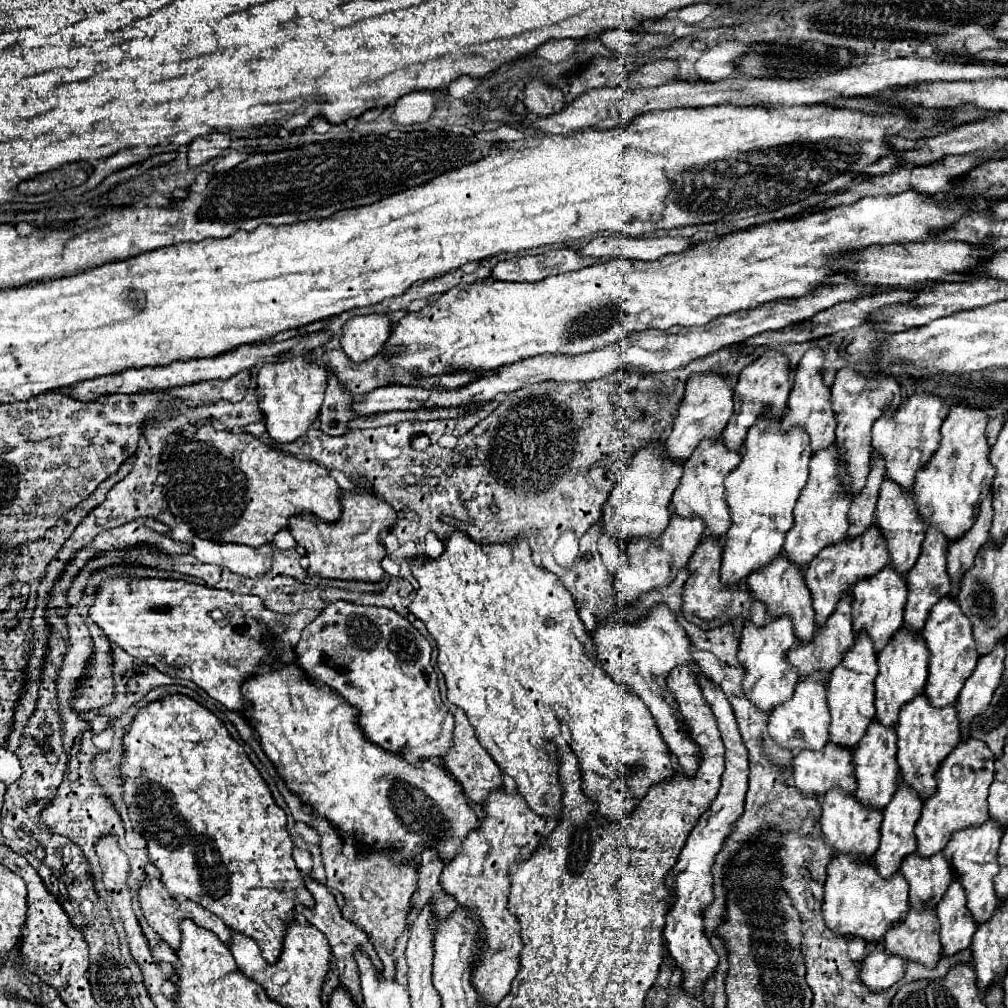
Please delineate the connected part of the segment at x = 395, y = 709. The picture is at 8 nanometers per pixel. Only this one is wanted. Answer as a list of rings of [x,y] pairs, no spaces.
[[[335,602],[303,630],[297,644],[297,662],[313,684],[329,686],[359,712],[357,724],[369,742],[387,752],[401,754],[413,764],[431,758],[443,760],[453,746],[453,716],[441,702],[437,674],[431,666],[431,650],[427,638],[397,612],[353,602]]]

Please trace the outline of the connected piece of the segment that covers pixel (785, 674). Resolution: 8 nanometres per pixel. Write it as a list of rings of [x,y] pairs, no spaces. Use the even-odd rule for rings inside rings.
[[[783,616],[779,620],[771,620],[769,624],[761,626],[761,628],[755,624],[749,624],[749,622],[745,622],[745,626],[743,626],[741,644],[739,644],[739,652],[737,652],[737,660],[745,668],[745,676],[743,676],[741,684],[743,684],[745,696],[765,714],[775,710],[775,706],[787,702],[787,698],[791,698],[791,694],[795,690],[795,684],[799,682],[795,666],[791,666],[787,660],[787,650],[793,644],[795,644],[793,624],[787,616]]]

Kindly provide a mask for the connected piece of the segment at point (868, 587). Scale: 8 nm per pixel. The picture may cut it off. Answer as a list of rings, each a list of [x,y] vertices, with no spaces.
[[[891,566],[883,568],[879,574],[861,580],[853,586],[853,632],[861,634],[865,632],[873,646],[875,652],[883,650],[883,646],[887,646],[887,638],[891,638],[891,634],[895,634],[895,630],[899,630],[899,626],[903,626],[903,608],[907,602],[907,584],[901,578],[901,574],[897,574],[895,570],[891,570]]]

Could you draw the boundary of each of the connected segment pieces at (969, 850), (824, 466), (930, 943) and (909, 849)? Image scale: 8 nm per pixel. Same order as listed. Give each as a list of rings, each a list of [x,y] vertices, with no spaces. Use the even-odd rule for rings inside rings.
[[[987,820],[983,826],[979,828],[965,828],[953,834],[953,838],[949,840],[947,848],[943,850],[943,856],[947,858],[947,862],[953,866],[953,870],[957,872],[959,882],[965,888],[965,896],[967,896],[967,908],[975,920],[975,924],[983,924],[987,922],[995,908],[999,906],[999,900],[995,896],[995,888],[993,888],[993,876],[999,872],[999,864],[997,864],[997,848],[1001,842],[1003,830],[997,822]]]
[[[829,446],[813,454],[809,464],[807,484],[801,490],[801,496],[795,504],[795,524],[785,536],[785,556],[797,568],[805,568],[825,546],[839,544],[847,536],[847,528],[849,528],[847,512],[851,506],[851,496],[839,494],[841,464],[835,456],[837,456],[837,446]]]
[[[909,910],[905,922],[901,922],[901,926],[893,926],[885,934],[883,946],[887,954],[935,968],[941,958],[939,920],[935,910]]]
[[[899,780],[899,788],[897,788],[893,800],[891,800],[891,802],[887,804],[887,808],[883,810],[881,844],[879,844],[879,850],[877,850],[875,856],[873,856],[873,864],[875,864],[875,868],[877,868],[877,872],[879,872],[881,878],[891,878],[891,876],[899,870],[903,858],[915,852],[917,842],[915,842],[915,832],[913,832],[913,828],[915,828],[915,824],[917,824],[917,820],[919,820],[919,816],[921,816],[921,806],[923,806],[923,802],[919,800],[917,792],[911,790],[911,788],[907,788],[907,786],[903,784],[903,780]]]

